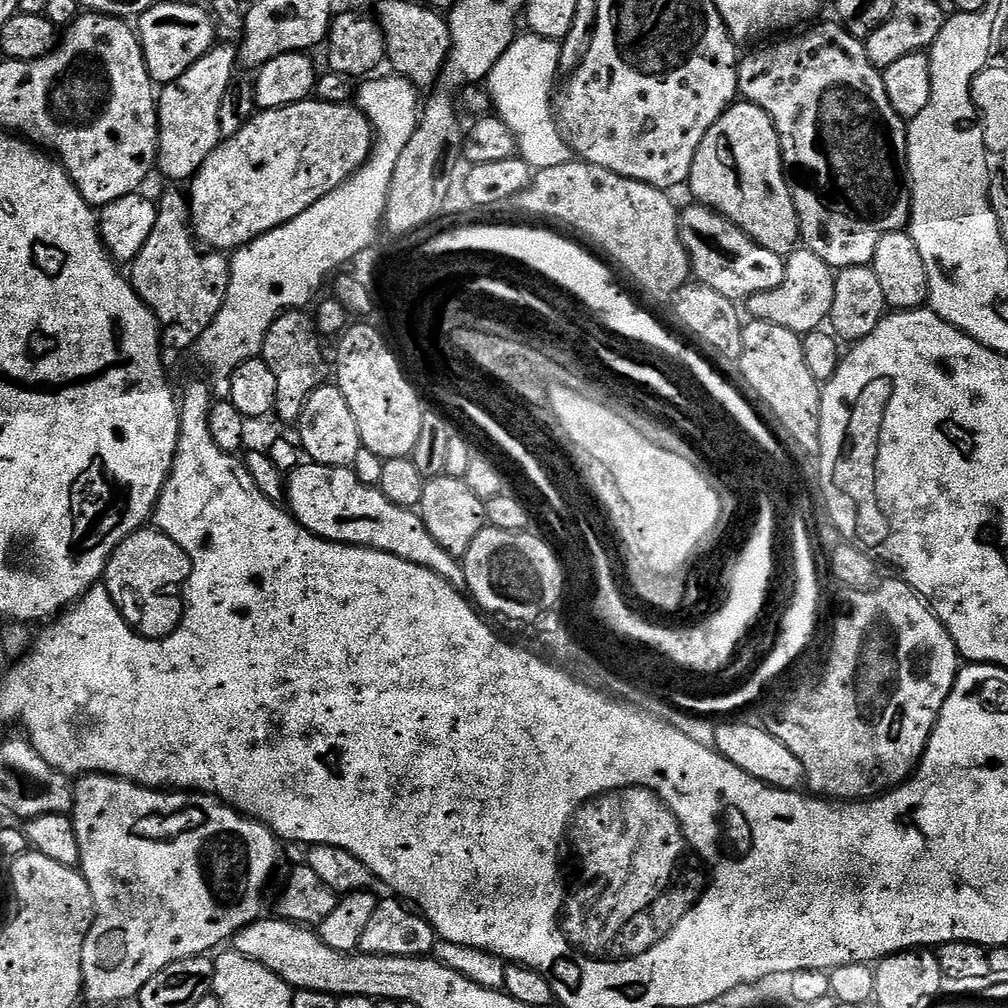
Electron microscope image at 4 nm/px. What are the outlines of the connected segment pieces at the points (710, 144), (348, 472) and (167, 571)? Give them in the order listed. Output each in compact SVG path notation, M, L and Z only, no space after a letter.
M737 102L710 126L706 138L702 138L702 146L694 154L687 187L692 188L693 201L725 216L756 246L788 258L796 244L798 248L801 243L800 223L784 171L780 139L770 114L758 106Z
M301 462L293 472L287 473L286 504L296 521L321 540L389 552L406 562L414 562L414 566L434 570L434 574L450 582L459 592L467 593L465 570L461 561L446 554L446 550L434 542L419 511L390 502L379 487L362 483L351 468L331 468Z
M145 526L115 548L102 580L132 631L148 639L164 639L181 622L183 595L179 587L187 583L191 569L189 555L172 538L157 528Z

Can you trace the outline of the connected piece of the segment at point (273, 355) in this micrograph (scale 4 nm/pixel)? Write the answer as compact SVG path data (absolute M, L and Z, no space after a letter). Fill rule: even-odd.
M304 310L282 313L270 326L264 339L262 359L266 366L270 366L270 370L274 370L277 382L274 412L288 424L295 425L299 421L300 412L306 406L310 394L325 383L324 352L320 349L320 343L322 337L316 330L316 321Z

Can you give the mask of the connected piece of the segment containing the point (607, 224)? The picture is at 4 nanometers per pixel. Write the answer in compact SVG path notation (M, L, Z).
M574 158L562 166L539 169L533 175L531 186L516 197L514 204L528 216L545 216L548 220L561 220L562 223L569 224L577 232L577 237L585 236L589 245L597 244L601 248L599 251L613 265L620 264L621 270L629 272L642 287L670 298L683 284L689 283L692 262L688 259L688 251L684 249L680 237L678 208L672 205L668 196L671 195L663 188L622 178L610 170L602 170L602 166L585 164L583 160Z

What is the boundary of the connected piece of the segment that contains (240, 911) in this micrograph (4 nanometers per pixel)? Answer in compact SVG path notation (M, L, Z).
M85 774L75 781L72 793L73 802L70 811L73 832L78 840L80 862L78 870L86 878L92 895L92 924L82 942L82 974L84 975L85 1001L92 1004L120 1004L123 1000L139 997L142 986L170 964L185 960L191 956L211 953L211 948L219 949L223 940L231 941L236 933L247 924L261 919L264 908L264 891L272 880L272 871L276 868L276 844L278 837L267 824L251 819L235 808L213 798L208 794L197 794L192 790L157 790L133 784L130 780L121 780L115 776L103 774Z

